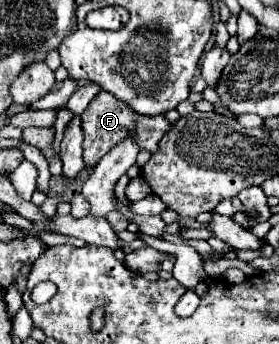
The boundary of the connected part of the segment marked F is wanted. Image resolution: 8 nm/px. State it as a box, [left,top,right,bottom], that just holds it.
[81,91,171,167]

